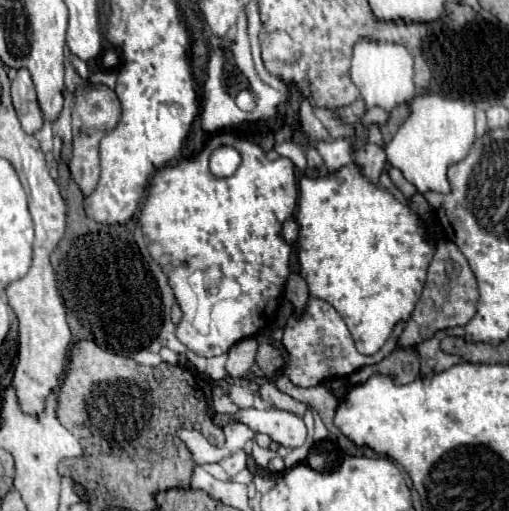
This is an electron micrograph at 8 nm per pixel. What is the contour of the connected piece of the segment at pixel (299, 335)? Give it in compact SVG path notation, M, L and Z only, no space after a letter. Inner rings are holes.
M311 297L303 315L297 319L295 315L289 317L287 325L285 325L285 335L283 335L283 347L287 351L287 365L283 369L285 375L289 375L289 379L299 385L299 387L313 387L325 379L333 379L333 377L345 377L351 375L353 371L365 367L365 365L373 365L379 363L383 357L387 357L393 349L397 349L399 345L399 335L403 333L405 323L397 323L391 339L385 341L385 345L373 353L373 355L361 355L355 349L353 337L345 325L345 321L341 319L341 315L323 299L315 299Z

